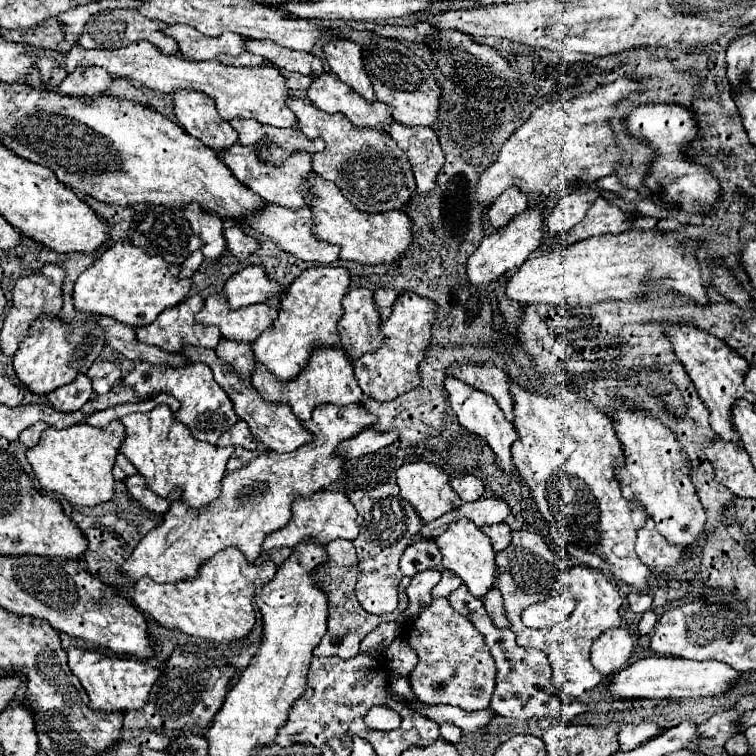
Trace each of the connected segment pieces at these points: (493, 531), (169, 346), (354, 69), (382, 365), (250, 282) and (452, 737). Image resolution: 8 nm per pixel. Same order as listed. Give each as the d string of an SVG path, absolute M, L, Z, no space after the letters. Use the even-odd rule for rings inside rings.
M493 524L493 526L485 526L483 532L491 538L493 542L493 550L501 552L509 546L511 542L511 528L507 524Z
M191 296L187 300L183 300L181 304L167 308L165 312L161 312L157 316L157 320L145 328L137 328L137 340L141 340L143 344L149 346L157 346L165 352L177 354L181 352L185 346L201 346L201 348L217 348L219 340L221 340L221 332L219 328L213 326L203 326L195 320L195 314L199 314L203 310L203 298L201 296Z
M337 40L337 44L325 44L323 52L331 70L341 78L341 82L359 92L367 102L375 102L373 84L365 72L359 44L353 40Z
M407 292L397 298L397 304L393 304L393 314L389 316L389 320L381 324L381 332L385 336L381 348L353 360L355 378L363 394L367 394L377 402L389 402L413 390L419 384L421 378L417 366L423 360L425 350L429 348L433 320L435 320L435 304L431 300L425 300L413 292Z
M247 266L223 284L223 296L229 308L259 304L277 292L283 292L283 286L269 280L263 266Z
M441 724L441 726L439 726L439 732L441 732L441 736L443 736L447 742L453 742L453 744L457 744L459 738L461 738L461 730L459 730L457 726L453 726L453 724Z

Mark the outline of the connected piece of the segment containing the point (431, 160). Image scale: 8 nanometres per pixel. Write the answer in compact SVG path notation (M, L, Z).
M399 122L389 128L391 138L407 154L415 180L417 194L437 190L437 174L443 168L443 150L431 128L409 128Z

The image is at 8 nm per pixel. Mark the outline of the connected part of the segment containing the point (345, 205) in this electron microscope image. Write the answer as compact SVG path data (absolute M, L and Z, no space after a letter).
M321 176L309 178L309 190L317 196L311 204L315 214L315 234L325 240L341 246L339 256L345 260L353 260L361 266L379 266L379 264L395 264L399 258L405 256L413 242L411 222L403 210L389 210L383 214L365 214L357 210L341 190Z

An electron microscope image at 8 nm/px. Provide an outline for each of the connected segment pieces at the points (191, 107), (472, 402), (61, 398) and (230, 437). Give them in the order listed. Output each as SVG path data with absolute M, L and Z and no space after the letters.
M177 92L177 96L173 96L173 102L175 116L183 130L217 154L225 152L237 142L237 130L217 116L217 110L213 108L213 100L209 100L209 96L201 96L199 92Z
M447 376L447 378L445 378L445 390L447 390L447 394L449 394L449 402L451 402L451 406L453 406L453 412L455 412L457 420L459 420L459 424L461 424L465 430L469 430L469 432L481 436L481 438L493 448L493 454L495 454L495 460L497 460L497 468L499 468L499 470L503 470L503 472L507 472L507 474L515 474L515 466L513 466L513 460L511 460L511 452L509 452L509 450L511 450L511 444L513 444L519 436L517 436L513 424L509 424L509 422L505 420L501 408L499 408L497 402L493 400L493 396L489 396L489 394L485 394L485 392L479 392L479 390L475 390L475 388L469 388L465 382L461 382L461 380L453 378L453 376Z
M81 374L71 384L57 388L57 392L51 392L47 400L59 412L75 412L91 398L91 394L93 394L91 380L85 374Z
M239 420L233 428L229 428L229 432L225 432L221 436L221 440L217 442L217 446L243 446L247 450L255 450L257 448L257 440L251 434L247 422Z

